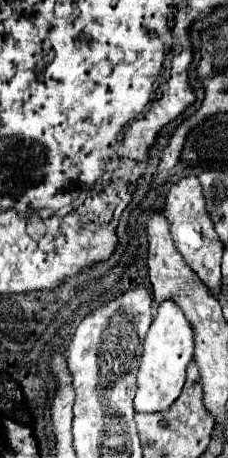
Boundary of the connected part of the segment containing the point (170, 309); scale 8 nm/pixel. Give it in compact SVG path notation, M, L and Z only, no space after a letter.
M174 301L160 303L156 317L150 325L150 331L144 339L144 353L138 369L138 391L134 399L134 407L138 413L160 413L172 407L172 403L178 399L184 387L186 365L190 363L192 355L194 355L194 333L182 309Z

